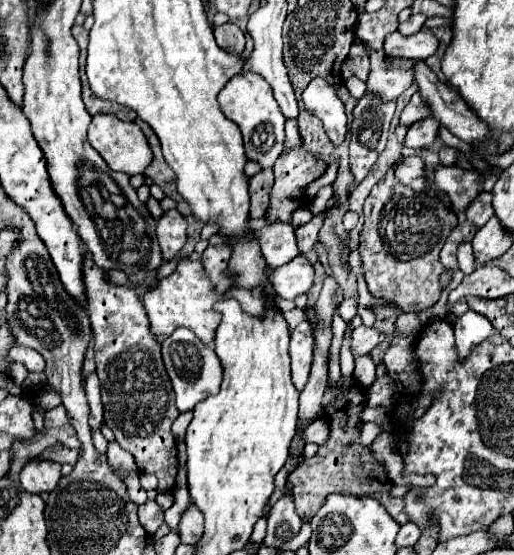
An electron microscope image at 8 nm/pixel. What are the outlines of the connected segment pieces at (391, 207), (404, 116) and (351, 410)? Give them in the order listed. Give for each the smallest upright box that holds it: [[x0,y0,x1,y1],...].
[[359,171,457,313],[399,93,431,127],[289,377,409,523]]

